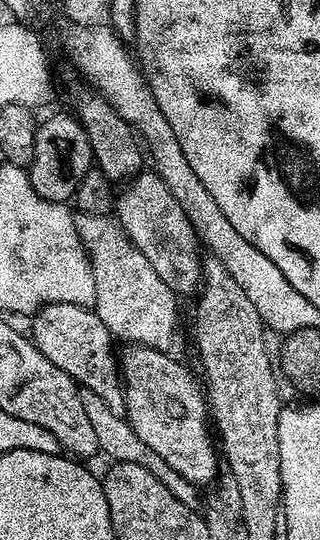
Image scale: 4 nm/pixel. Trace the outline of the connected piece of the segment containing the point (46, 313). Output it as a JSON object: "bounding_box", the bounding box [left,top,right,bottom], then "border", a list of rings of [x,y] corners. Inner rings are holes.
{"bounding_box":[32,303,125,416],"border":[[[51,303],[32,315],[35,348],[55,364],[67,376],[71,376],[78,387],[99,396],[111,412],[118,416],[125,413],[125,387],[121,385],[119,358],[113,354],[115,339],[109,329],[99,320],[96,309],[80,307],[79,304]]]}

